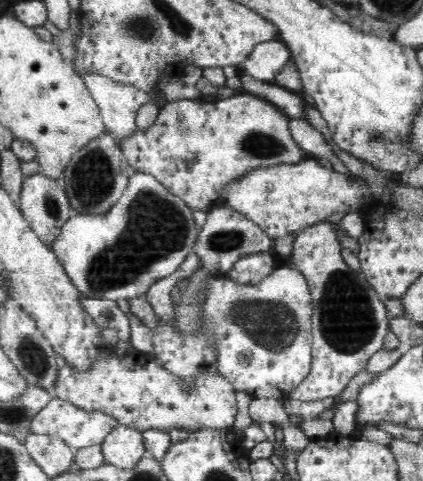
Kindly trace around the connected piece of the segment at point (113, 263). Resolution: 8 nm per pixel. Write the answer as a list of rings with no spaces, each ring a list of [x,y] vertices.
[[[136,171],[112,208],[93,215],[73,214],[50,247],[82,296],[117,301],[146,295],[157,280],[176,272],[186,256],[195,252],[200,232],[201,228],[196,226],[191,208],[184,200],[170,192],[155,176]]]

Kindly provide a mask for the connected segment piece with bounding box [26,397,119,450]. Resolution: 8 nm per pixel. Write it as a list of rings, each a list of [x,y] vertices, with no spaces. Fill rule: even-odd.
[[[53,397],[52,400],[44,406],[32,420],[26,422],[26,424],[31,426],[33,434],[58,437],[73,450],[94,444],[101,444],[106,439],[106,436],[109,436],[110,432],[113,432],[114,428],[119,426],[118,421],[114,419],[112,414],[101,410],[84,410],[71,402],[56,397]]]

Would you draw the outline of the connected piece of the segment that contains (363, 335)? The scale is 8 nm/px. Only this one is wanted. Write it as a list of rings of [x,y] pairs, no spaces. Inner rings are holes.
[[[326,222],[317,223],[316,225],[311,225],[310,227],[305,227],[298,231],[296,238],[292,241],[292,254],[288,258],[289,265],[294,267],[294,269],[301,273],[306,279],[309,286],[309,291],[311,292],[311,305],[312,305],[312,316],[311,316],[311,329],[312,329],[312,364],[311,371],[308,373],[306,379],[303,383],[291,391],[290,398],[294,400],[301,400],[302,402],[314,402],[314,400],[324,400],[324,398],[336,398],[344,392],[346,384],[358,374],[365,370],[368,360],[384,349],[384,343],[386,342],[387,334],[390,331],[390,320],[387,317],[387,305],[379,299],[378,293],[372,288],[372,285],[366,280],[364,275],[356,272],[354,269],[350,268],[348,264],[344,262],[343,259],[343,248],[342,242],[338,239],[338,232],[335,232],[334,228]]]

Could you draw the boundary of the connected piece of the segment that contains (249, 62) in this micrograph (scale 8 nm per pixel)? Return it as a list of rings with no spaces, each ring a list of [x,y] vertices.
[[[274,39],[257,44],[239,68],[255,80],[270,84],[284,70],[290,59],[290,49],[282,40]]]

